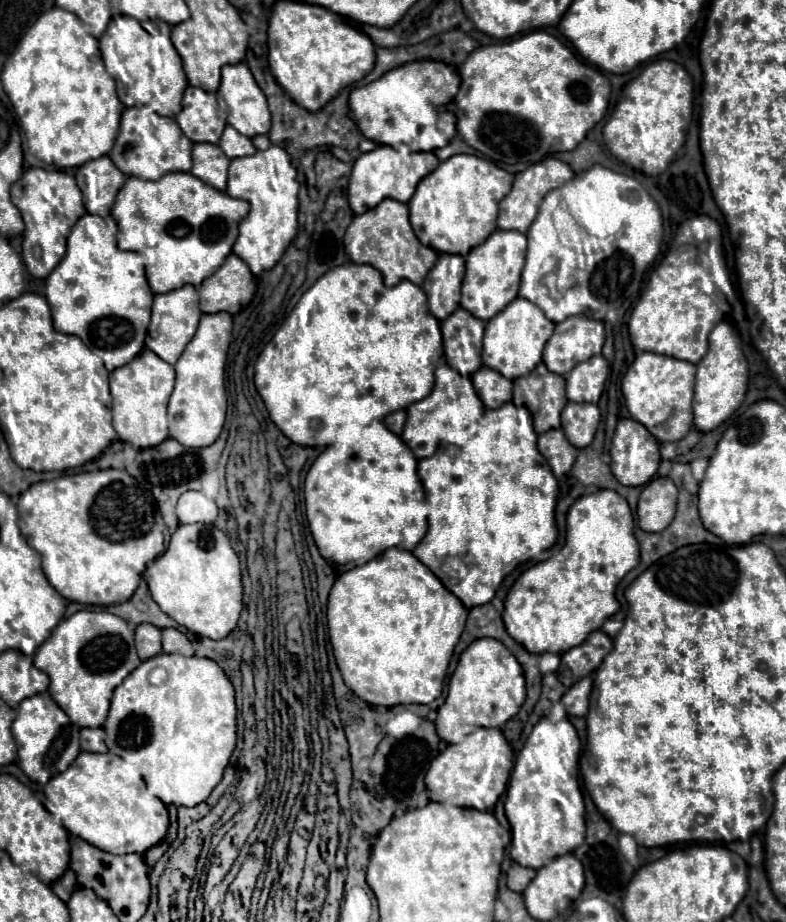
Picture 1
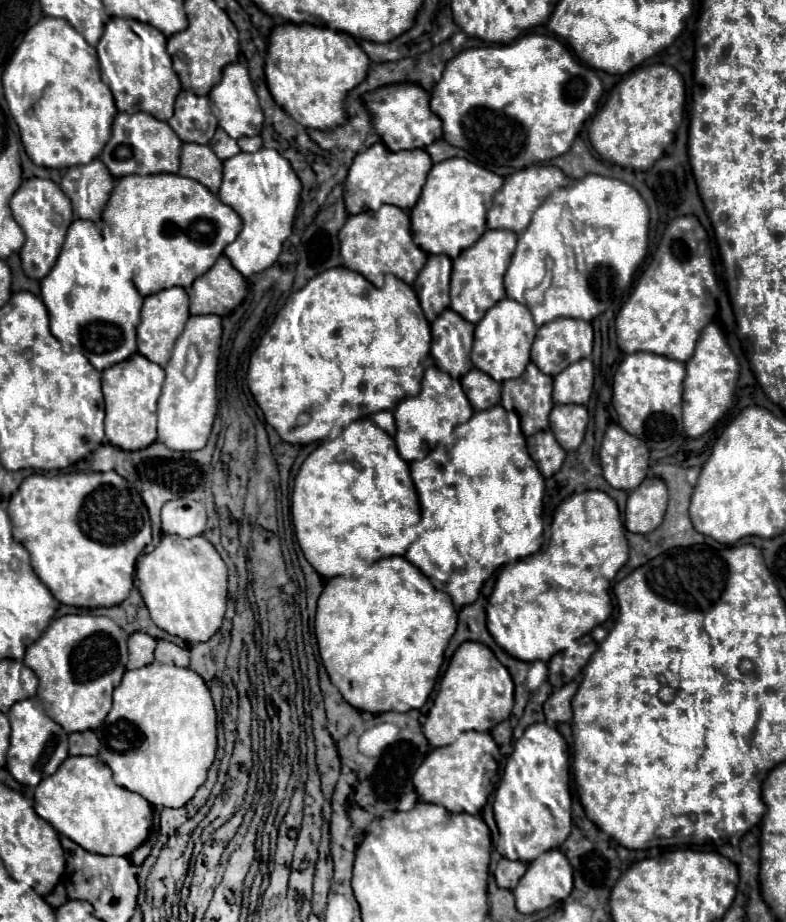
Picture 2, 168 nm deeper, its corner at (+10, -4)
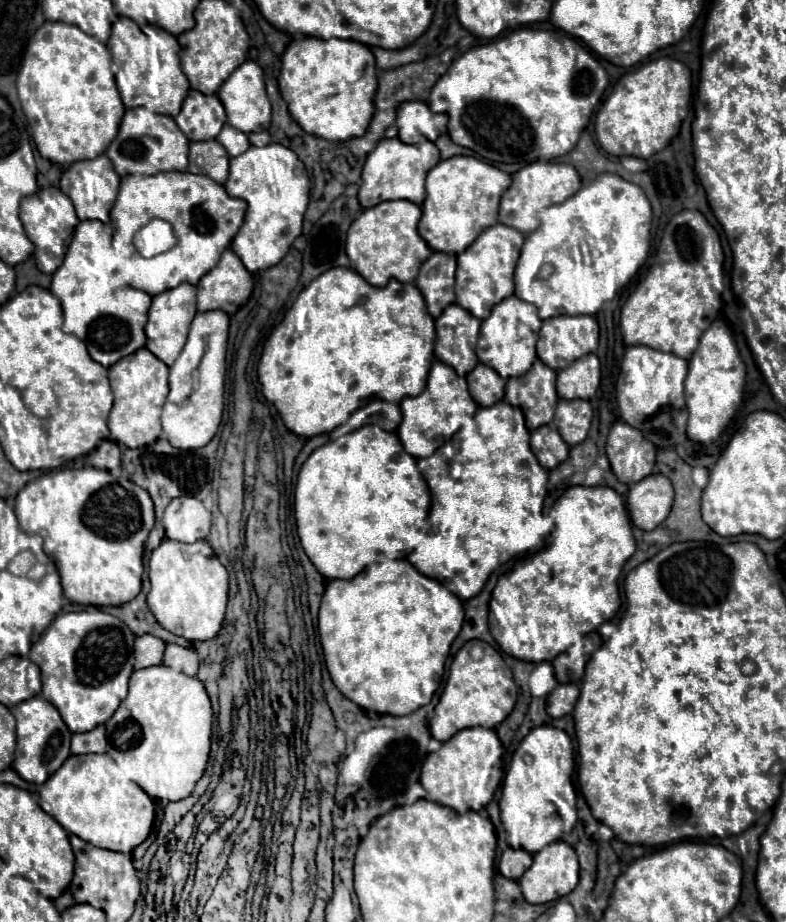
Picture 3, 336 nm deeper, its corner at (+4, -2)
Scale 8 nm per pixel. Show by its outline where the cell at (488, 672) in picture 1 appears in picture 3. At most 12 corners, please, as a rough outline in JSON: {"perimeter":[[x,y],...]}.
{"perimeter":[[469,640],[429,722],[445,742],[499,726],[517,686],[501,654]]}

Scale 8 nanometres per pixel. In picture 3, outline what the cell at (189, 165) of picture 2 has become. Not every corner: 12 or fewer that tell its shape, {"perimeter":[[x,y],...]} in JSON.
{"perimeter":[[217,140],[191,142],[189,172],[225,184],[229,154]]}

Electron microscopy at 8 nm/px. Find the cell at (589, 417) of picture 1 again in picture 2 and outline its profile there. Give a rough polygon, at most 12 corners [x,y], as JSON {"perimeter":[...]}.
{"perimeter":[[555,404],[549,428],[563,450],[583,442],[585,406]]}

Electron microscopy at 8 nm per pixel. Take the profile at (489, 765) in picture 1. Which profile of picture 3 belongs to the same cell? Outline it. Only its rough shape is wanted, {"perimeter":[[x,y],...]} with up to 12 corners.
{"perimeter":[[495,728],[457,732],[423,762],[427,800],[483,810],[503,778]]}

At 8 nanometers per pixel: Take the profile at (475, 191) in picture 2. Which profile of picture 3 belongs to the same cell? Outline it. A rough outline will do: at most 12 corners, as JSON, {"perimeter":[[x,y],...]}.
{"perimeter":[[475,156],[427,174],[419,234],[459,254],[497,224],[511,176]]}

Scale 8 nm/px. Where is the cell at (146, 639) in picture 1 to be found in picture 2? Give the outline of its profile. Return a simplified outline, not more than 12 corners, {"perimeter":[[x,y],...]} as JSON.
{"perimeter":[[145,632],[129,636],[127,668],[153,662],[157,640]]}

